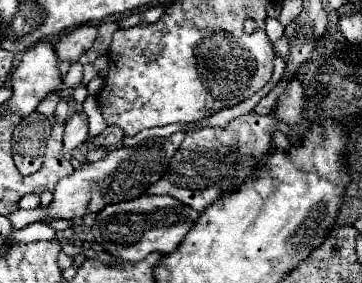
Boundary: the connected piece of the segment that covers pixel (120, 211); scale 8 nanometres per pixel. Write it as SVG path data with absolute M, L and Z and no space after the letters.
M142 195L132 201L114 203L100 211L92 233L94 239L114 257L120 257L124 261L142 261L152 251L160 251L162 255L172 253L180 241L186 237L190 227L198 219L198 211L192 207L176 201L168 195Z

